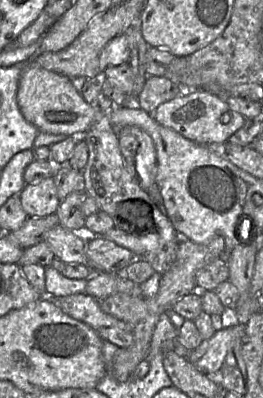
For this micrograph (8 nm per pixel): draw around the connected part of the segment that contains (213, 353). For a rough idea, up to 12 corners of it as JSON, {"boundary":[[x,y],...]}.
{"boundary":[[238,323],[204,340],[187,359],[215,377],[231,343],[245,339],[246,324]]}

